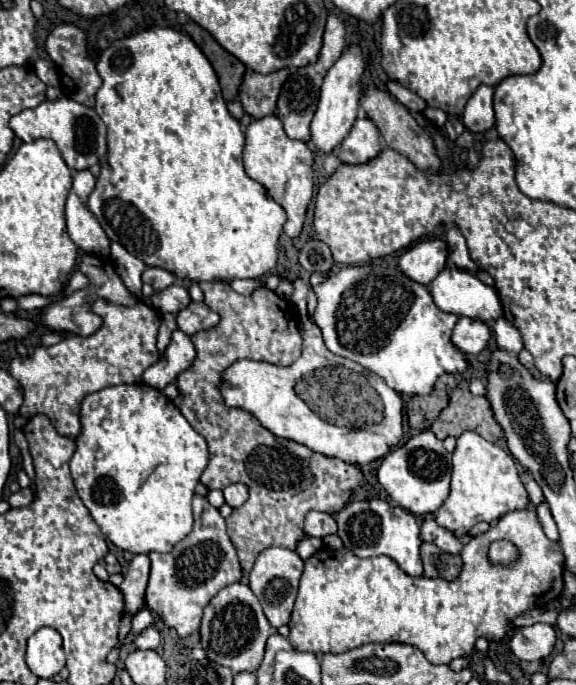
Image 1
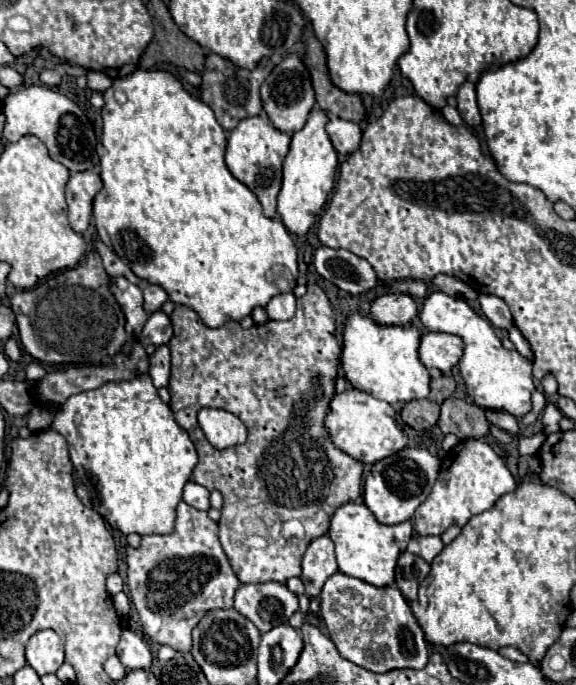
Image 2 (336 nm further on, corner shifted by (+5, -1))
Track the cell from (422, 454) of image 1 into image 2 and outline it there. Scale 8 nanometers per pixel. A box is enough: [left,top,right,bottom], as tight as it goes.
[363,448,441,524]

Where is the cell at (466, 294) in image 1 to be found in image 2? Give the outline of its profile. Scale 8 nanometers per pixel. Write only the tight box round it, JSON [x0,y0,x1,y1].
[419,290,535,418]

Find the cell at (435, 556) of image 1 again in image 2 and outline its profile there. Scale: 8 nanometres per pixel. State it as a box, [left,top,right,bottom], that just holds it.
[395,552,429,602]

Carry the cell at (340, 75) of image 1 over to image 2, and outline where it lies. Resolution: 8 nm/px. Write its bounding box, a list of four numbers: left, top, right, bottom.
[277,110,337,234]

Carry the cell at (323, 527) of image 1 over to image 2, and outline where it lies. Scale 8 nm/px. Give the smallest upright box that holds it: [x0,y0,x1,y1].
[303,536,337,598]

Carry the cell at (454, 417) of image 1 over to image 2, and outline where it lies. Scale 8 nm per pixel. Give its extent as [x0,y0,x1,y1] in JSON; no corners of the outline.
[439,398,489,438]

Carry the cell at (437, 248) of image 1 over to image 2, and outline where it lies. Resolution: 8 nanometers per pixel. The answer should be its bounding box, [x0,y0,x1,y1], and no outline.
[371,294,417,324]

